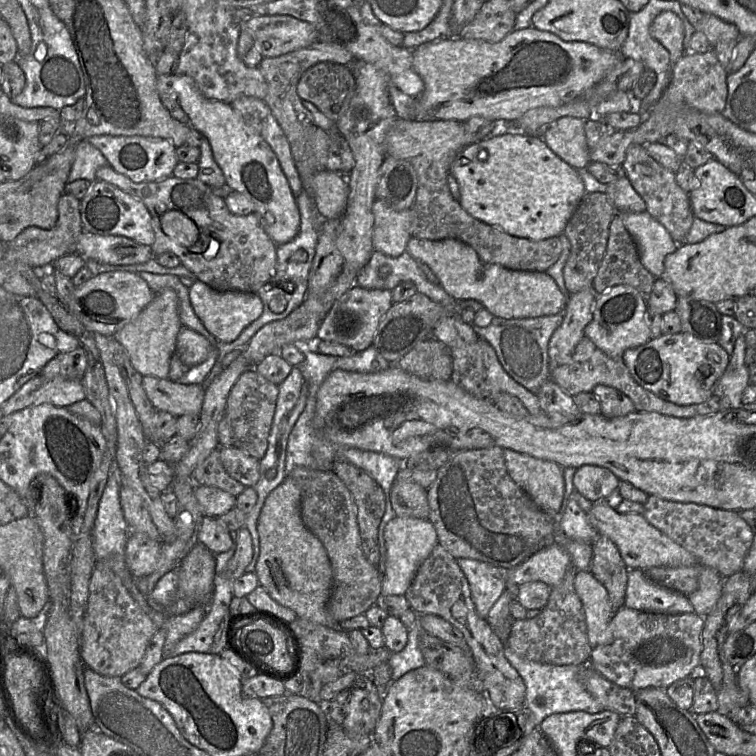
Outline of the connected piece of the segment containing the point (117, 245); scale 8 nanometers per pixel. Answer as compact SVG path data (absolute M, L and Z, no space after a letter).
M83 231L78 238L75 254L80 255L86 261L94 260L100 264L109 265L136 265L148 262L154 258L151 247L139 244L124 236L102 236L93 232Z

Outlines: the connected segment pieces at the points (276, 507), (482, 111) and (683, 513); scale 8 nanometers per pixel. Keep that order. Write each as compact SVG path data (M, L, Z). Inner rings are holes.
M287 476L266 498L258 518L257 529L260 554L254 572L259 584L279 604L293 610L297 617L331 627L340 628L328 612L327 603L332 591L332 567L327 551L321 541L305 526L301 516L301 490L297 482Z
M533 27L513 30L496 43L461 37L441 38L411 50L413 68L425 85L416 100L416 121L453 120L464 123L479 116L492 123L514 123L530 109L559 107L582 98L621 60L619 52L585 42L566 42L553 33Z
M649 495L643 505L644 518L692 553L702 565L714 568L724 578L743 570L744 561L755 534L738 511L723 510L696 503L674 502L655 495Z

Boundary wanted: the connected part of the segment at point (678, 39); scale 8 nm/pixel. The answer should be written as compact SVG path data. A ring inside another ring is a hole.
M674 12L658 14L649 27L649 33L669 51L672 65L684 55L684 26Z

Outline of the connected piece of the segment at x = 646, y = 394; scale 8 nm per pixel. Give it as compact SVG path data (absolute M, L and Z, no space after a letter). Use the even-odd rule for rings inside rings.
M583 337L577 344L571 360L558 366L550 372L550 378L567 394L575 396L581 392L592 392L595 386L605 385L613 387L628 396L637 412L657 412L677 418L690 418L701 415L714 414L720 411L720 397L713 395L700 404L676 405L666 401L639 385L629 373L622 359L614 359L606 355L587 337Z

